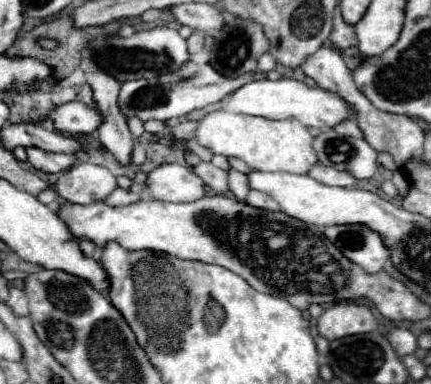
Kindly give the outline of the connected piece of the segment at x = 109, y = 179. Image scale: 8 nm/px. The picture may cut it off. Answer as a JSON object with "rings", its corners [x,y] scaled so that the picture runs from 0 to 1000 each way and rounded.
{"rings":[[[183,424],[128,471],[128,497],[160,529],[206,534],[244,518],[271,487],[267,456],[248,435]]]}

